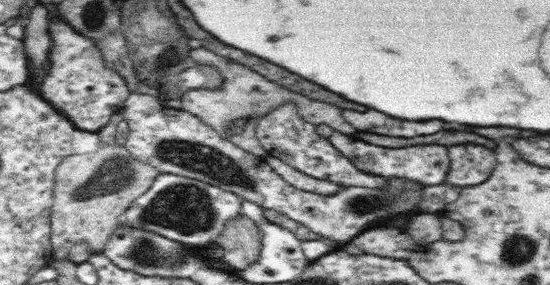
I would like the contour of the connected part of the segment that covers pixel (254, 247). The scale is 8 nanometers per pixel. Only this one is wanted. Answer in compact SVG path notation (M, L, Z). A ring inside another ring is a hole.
M238 217L234 221L228 221L226 229L222 231L218 245L222 249L234 251L240 249L246 255L248 263L256 263L260 259L260 231L258 225L248 217Z

